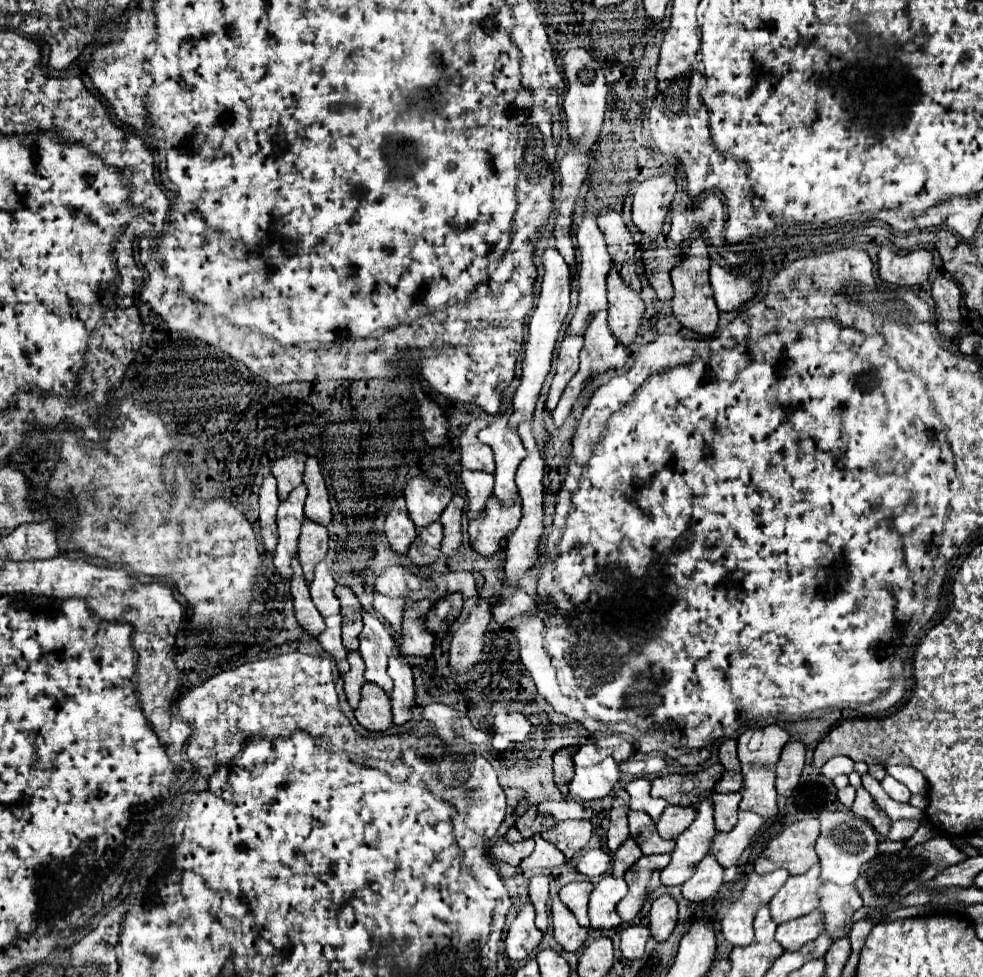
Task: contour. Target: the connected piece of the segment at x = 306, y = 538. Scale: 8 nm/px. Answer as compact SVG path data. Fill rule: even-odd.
M306 518L302 524L302 534L298 538L298 558L300 558L304 578L308 584L312 582L312 572L314 572L316 564L326 556L326 552L328 552L326 526Z

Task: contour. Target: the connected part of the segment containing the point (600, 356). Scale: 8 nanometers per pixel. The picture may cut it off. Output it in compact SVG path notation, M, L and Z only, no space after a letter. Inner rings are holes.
M604 310L604 312L596 312L596 316L590 320L590 324L588 324L588 328L586 328L586 332L584 332L584 348L582 348L582 352L580 352L580 370L578 370L578 372L574 374L574 378L568 382L568 386L566 386L566 390L564 390L564 394L562 394L562 398L560 398L558 406L556 406L556 410L554 410L554 414L552 414L556 426L562 426L562 422L564 422L566 416L570 414L572 404L576 402L580 390L584 388L584 384L588 382L590 376L600 374L600 372L608 370L608 368L622 368L622 366L626 364L626 358L628 358L628 352L626 352L624 344L620 344L620 340L616 340L616 336L612 336L612 332L610 332L610 328L608 328L608 312L606 312L606 310Z

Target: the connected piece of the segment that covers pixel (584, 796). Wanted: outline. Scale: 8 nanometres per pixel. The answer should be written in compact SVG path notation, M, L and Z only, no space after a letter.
M608 756L600 764L588 768L576 768L576 774L570 782L570 794L580 800L596 800L610 794L610 790L620 780L620 770L616 760Z

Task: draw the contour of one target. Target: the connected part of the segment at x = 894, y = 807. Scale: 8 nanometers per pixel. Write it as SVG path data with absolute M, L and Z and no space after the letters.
M870 774L862 776L862 786L870 792L870 796L876 800L876 804L890 816L890 820L922 820L924 812L910 804L900 804L892 800L878 780L874 780Z

